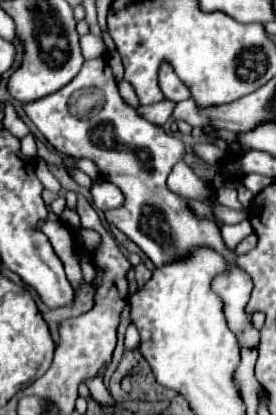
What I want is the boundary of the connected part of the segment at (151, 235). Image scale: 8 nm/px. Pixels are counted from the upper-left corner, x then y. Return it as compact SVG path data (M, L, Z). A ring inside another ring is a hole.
M105 58L85 60L85 66L81 68L79 76L73 78L69 86L45 98L39 98L37 102L23 104L23 110L29 116L29 120L39 128L39 132L47 138L47 142L55 146L61 154L93 160L103 180L121 188L125 196L123 206L105 212L105 218L113 222L125 236L129 236L151 258L155 266L161 266L169 260L185 256L197 244L205 244L221 252L227 258L231 272L221 274L221 278L215 278L213 290L217 290L217 294L221 294L225 302L225 318L229 322L229 328L237 336L239 344L241 346L259 344L259 332L253 328L251 320L245 314L245 306L249 302L249 294L253 286L249 282L249 276L241 274L241 270L237 268L235 254L225 248L219 226L215 222L201 222L193 218L193 214L189 214L185 206L185 198L167 190L165 180L171 168L185 156L183 142L173 134L167 134L161 126L147 122L137 114L135 108L123 102L117 90L115 76ZM83 88L99 88L105 100L101 110L89 120L75 118L69 112L71 94Z

